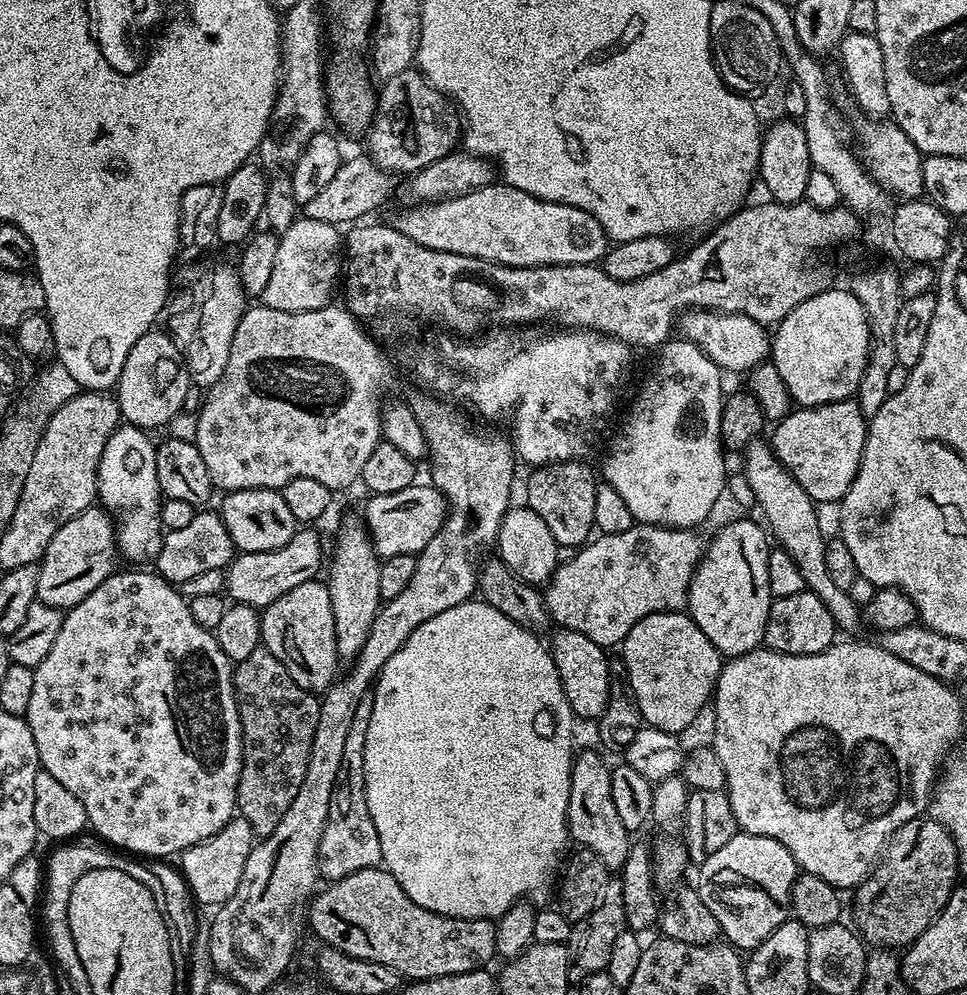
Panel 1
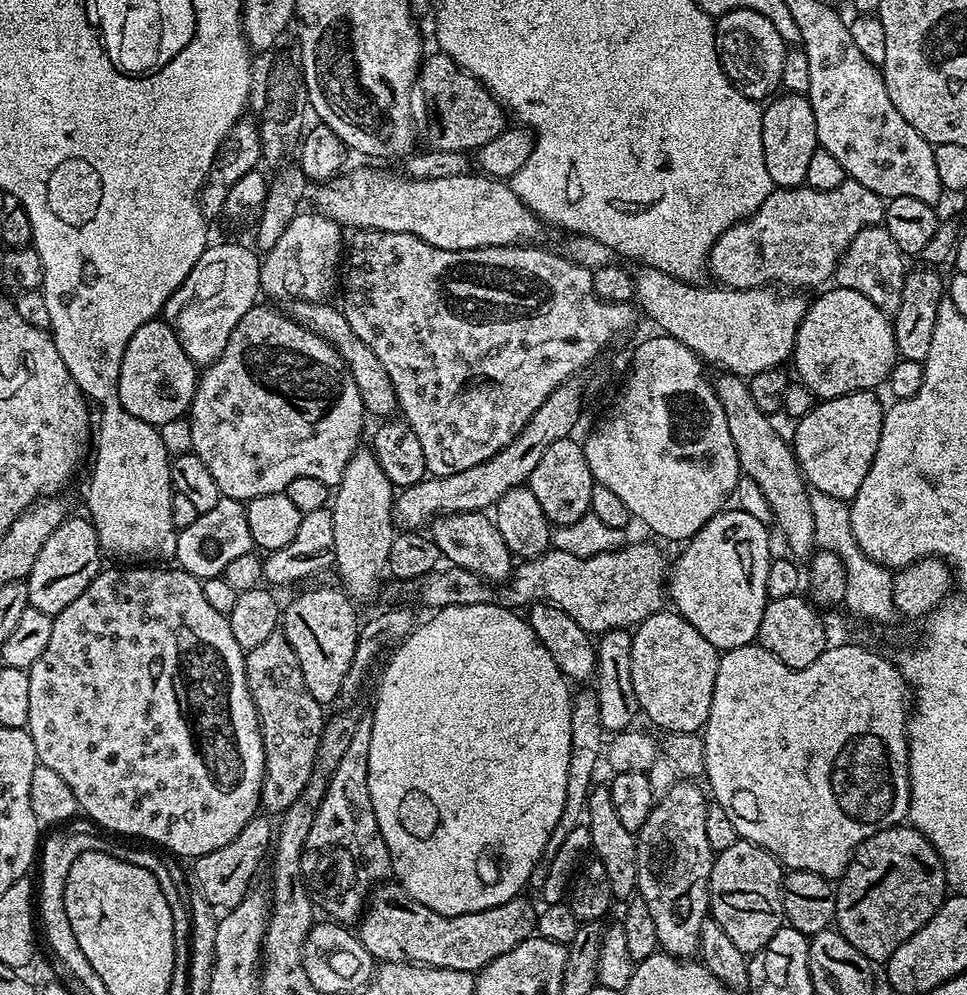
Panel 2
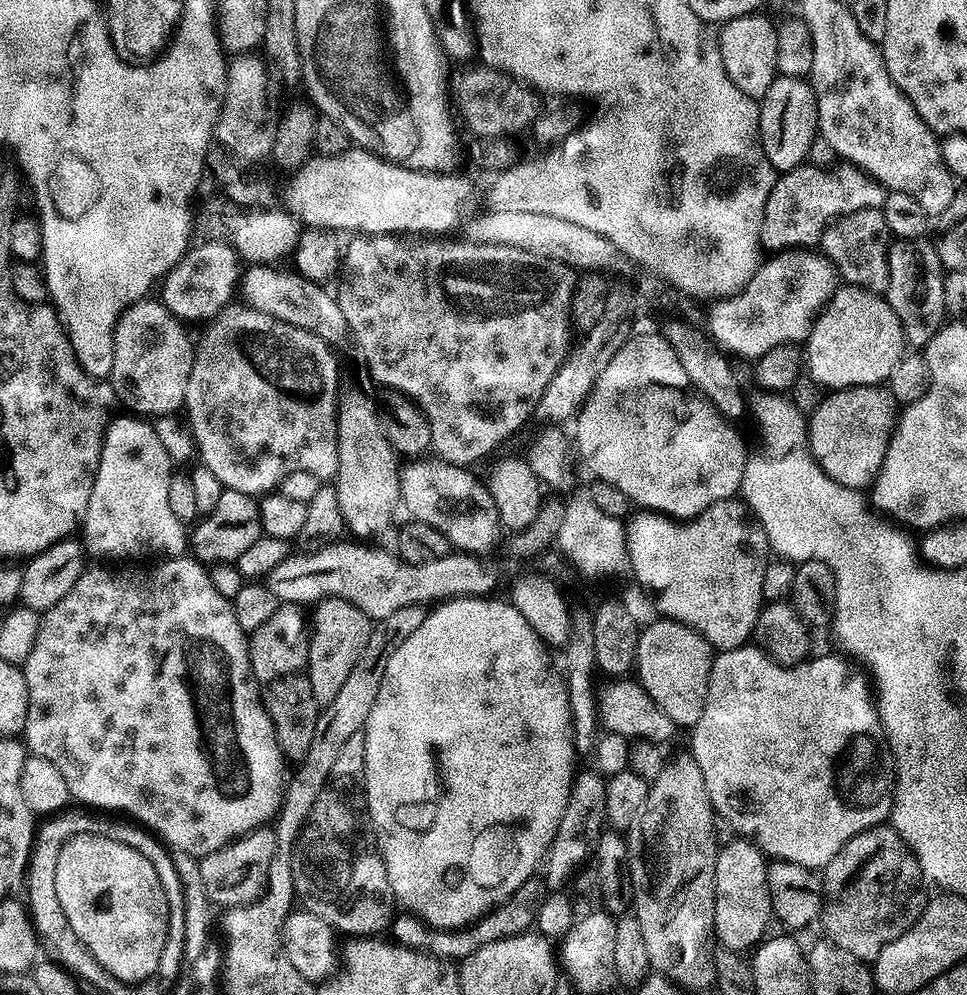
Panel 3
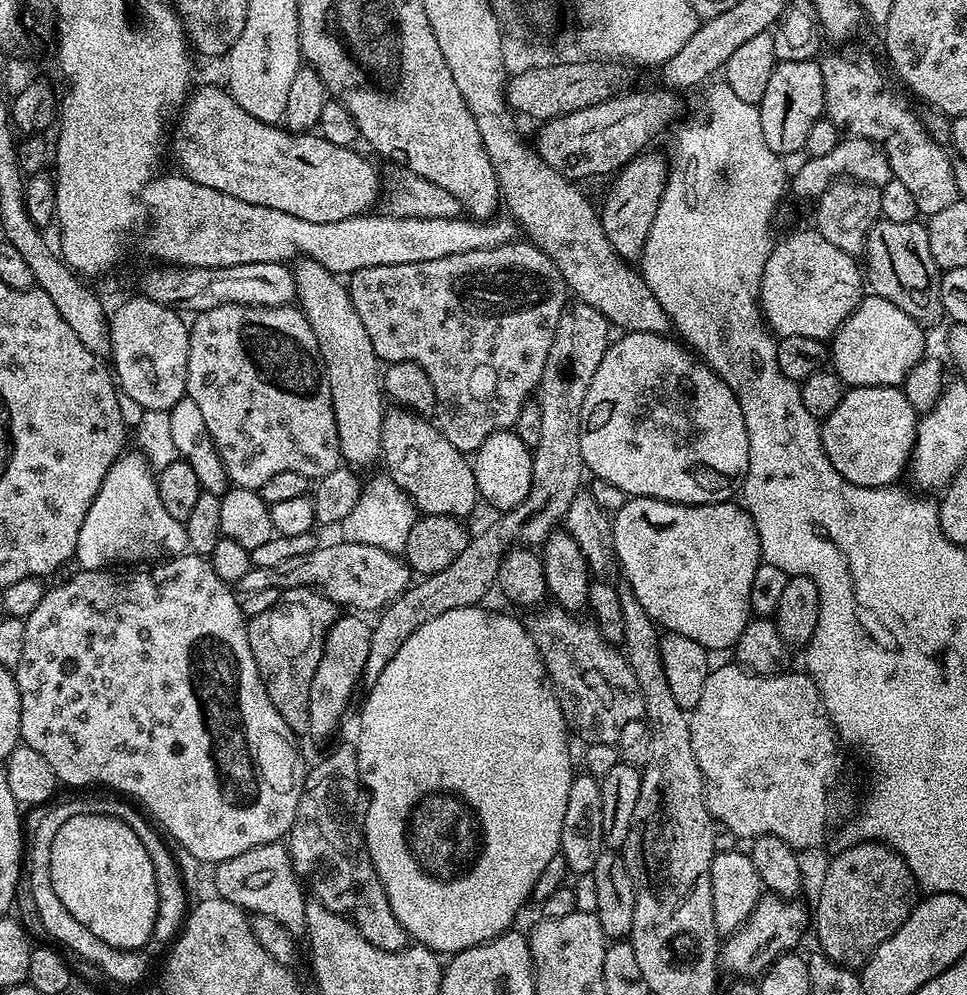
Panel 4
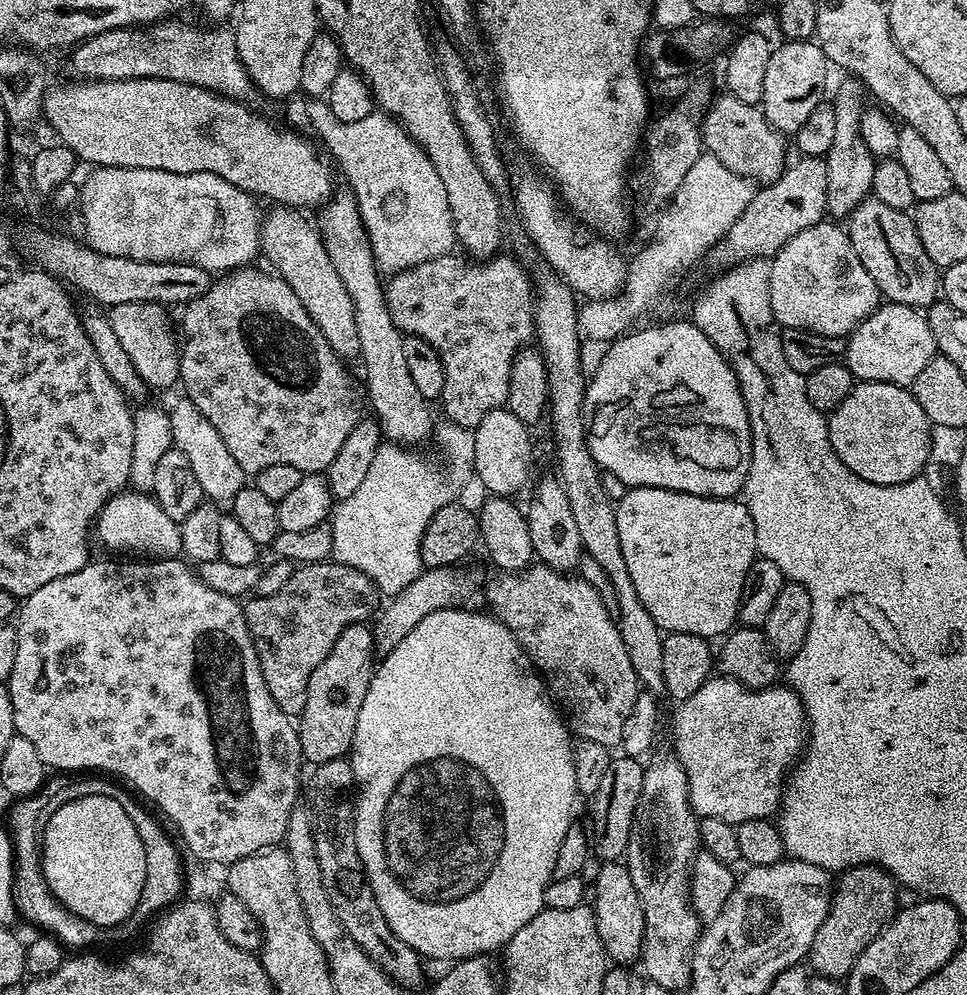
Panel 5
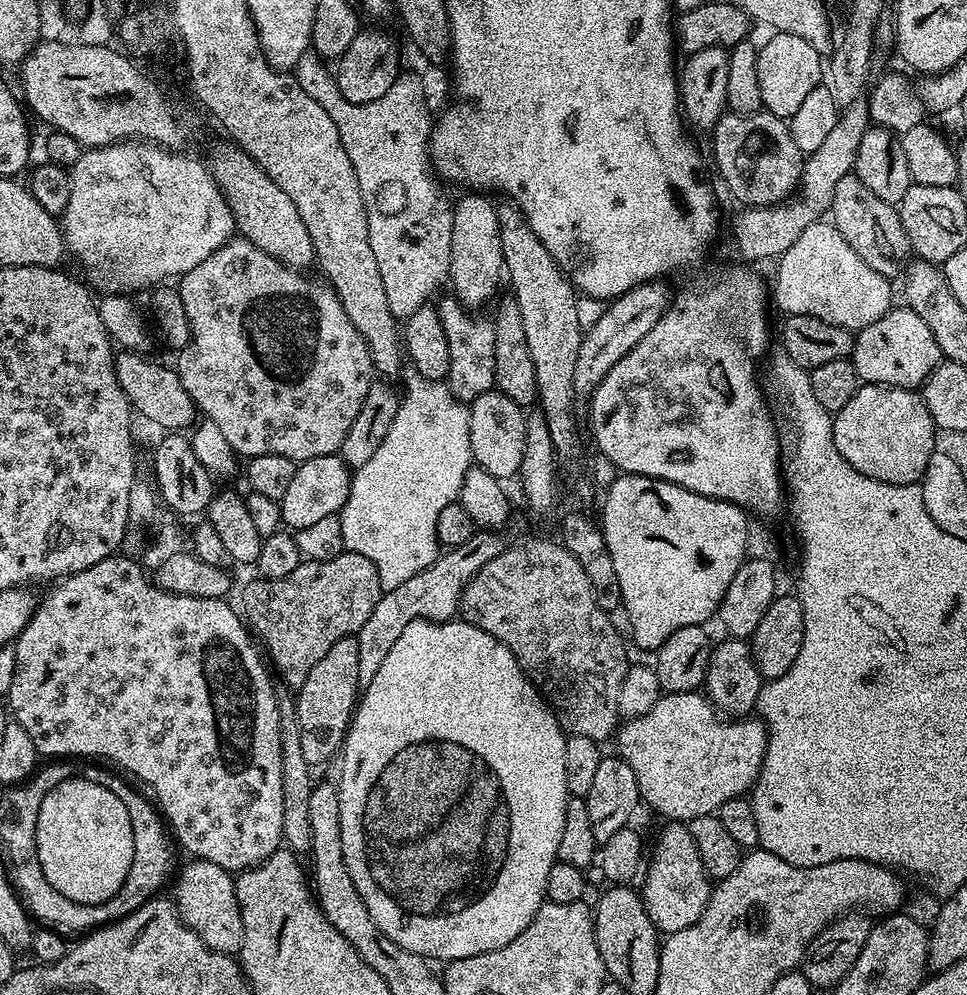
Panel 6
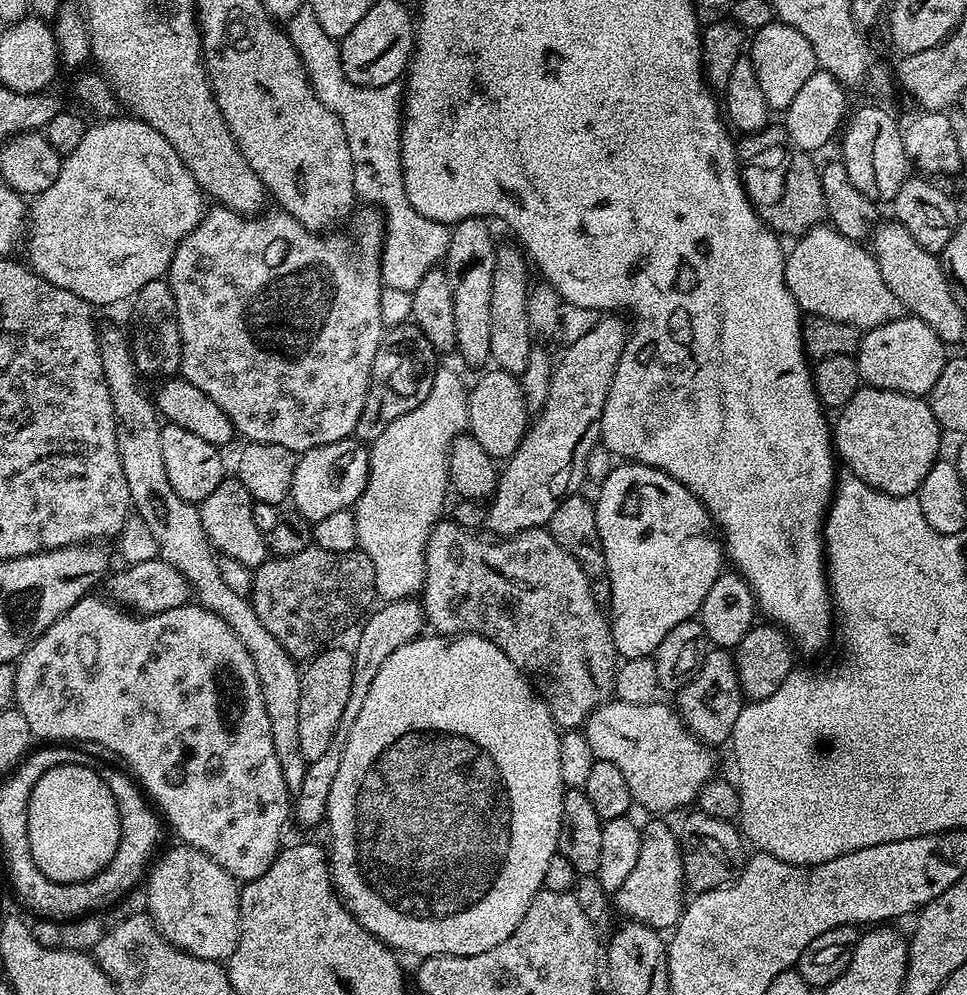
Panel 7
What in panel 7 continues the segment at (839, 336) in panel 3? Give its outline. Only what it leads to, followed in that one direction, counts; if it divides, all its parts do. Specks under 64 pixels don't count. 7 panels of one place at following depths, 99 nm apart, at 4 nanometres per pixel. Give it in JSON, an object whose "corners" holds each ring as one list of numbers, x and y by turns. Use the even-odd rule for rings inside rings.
{"corners":[[911,314,901,315,899,320,891,320,877,328,867,329,860,340,860,349,854,352,856,365,860,371,860,379,869,388,881,388,891,392,905,392,907,396,927,397,931,392,934,382,938,382,938,374,942,374,945,364,950,356,946,351,946,345,926,322]]}

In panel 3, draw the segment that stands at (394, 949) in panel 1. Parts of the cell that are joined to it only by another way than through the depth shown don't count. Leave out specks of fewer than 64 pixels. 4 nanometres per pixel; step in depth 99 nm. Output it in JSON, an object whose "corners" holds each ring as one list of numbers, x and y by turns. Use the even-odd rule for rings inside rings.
{"corners":[[543,875,531,876,514,894,504,903,497,905,487,916,481,917,475,924,459,930,445,930,443,928,430,928,419,916,411,914,397,915,390,932,395,943,402,944,406,948,419,948,427,950,431,955,438,956,449,962,462,962,474,950,478,950,484,944,489,944,502,938,517,936,529,931,535,925,538,918,538,910,544,899,548,897,550,887]]}

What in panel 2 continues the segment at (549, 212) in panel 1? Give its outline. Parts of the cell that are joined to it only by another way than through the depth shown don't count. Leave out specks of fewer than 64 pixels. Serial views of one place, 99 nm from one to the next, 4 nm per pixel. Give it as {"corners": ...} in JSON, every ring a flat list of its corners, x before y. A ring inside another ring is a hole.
{"corners":[[356,168,321,183,315,207,348,230,405,232,447,252,475,248,528,246,542,229,542,221,514,194,511,183,475,174,416,180,407,174,391,176]]}

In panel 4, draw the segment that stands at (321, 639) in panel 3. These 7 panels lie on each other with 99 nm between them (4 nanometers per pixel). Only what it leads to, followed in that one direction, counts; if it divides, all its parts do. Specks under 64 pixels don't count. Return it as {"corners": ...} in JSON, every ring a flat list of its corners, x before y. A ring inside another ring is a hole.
{"corners":[[344,614,332,625,327,625,324,633,324,649,322,662,318,662,318,670,314,670,314,682,310,682,310,722,307,735,317,736,324,740,340,724,340,719,348,712,352,704,352,695,356,687,361,687,366,657,370,655,369,621,360,614]]}

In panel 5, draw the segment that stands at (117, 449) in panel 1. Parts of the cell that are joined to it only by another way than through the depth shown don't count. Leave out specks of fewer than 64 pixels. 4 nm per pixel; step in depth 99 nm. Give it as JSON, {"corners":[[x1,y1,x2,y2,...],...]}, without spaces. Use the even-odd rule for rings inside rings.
{"corners":[[125,490,104,504,95,521,94,532,116,554,173,559,181,553,181,534,177,521,172,520,151,495,135,490]]}

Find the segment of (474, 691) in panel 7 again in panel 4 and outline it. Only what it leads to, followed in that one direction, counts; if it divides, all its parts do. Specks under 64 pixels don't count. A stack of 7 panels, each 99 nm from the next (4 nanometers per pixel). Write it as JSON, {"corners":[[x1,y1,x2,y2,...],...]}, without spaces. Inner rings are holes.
{"corners":[[484,606,446,610,446,614,438,614,438,618,426,622,426,626,414,630,414,634,402,642,402,650,390,658,390,666,378,674,378,682,370,685,367,691,368,697,360,712,360,737,354,740,360,780,368,789,364,841,374,862,374,870,386,890,390,910,394,910,394,918,402,922,415,943,423,944,437,954,455,954,501,936,515,925,512,923,520,907,529,903,538,874,542,874,550,858,561,851,563,819,574,777,572,752,568,749,568,722,538,654,538,646,534,646,531,631,525,625,523,628,514,617,487,612]]}

